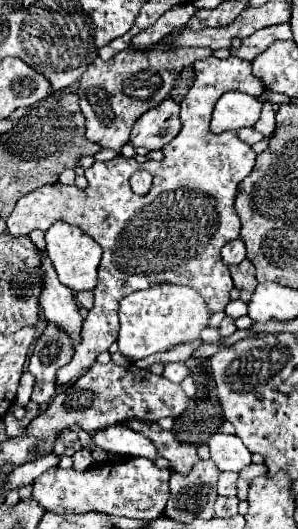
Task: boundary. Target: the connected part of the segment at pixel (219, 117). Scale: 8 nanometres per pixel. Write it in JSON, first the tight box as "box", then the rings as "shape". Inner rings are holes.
{"box":[211,92,263,132],"shape":[[[227,92],[223,94],[211,114],[211,132],[235,132],[245,126],[253,126],[259,120],[263,104],[249,94],[243,92]]]}

